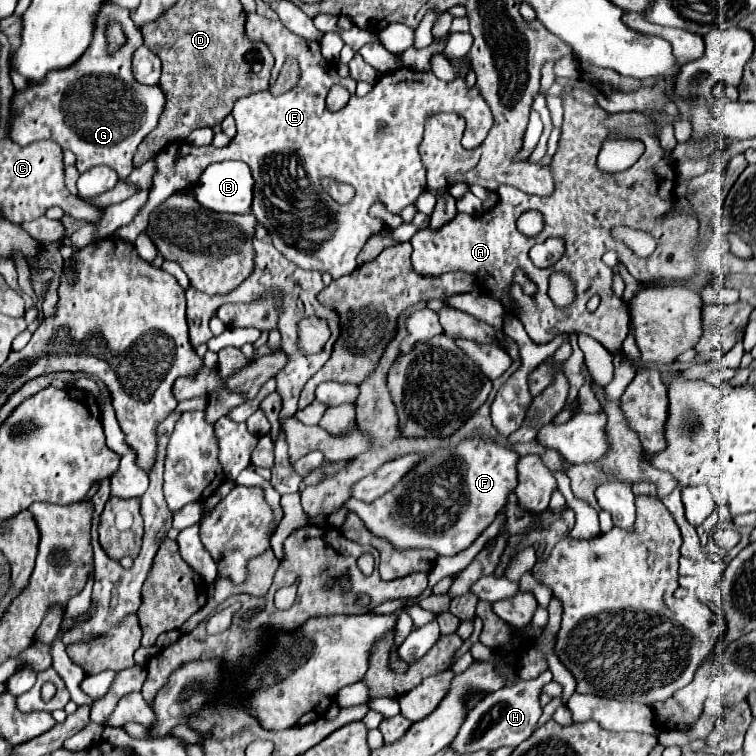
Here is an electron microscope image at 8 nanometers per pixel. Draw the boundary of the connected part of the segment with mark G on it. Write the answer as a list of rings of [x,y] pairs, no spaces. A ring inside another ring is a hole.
[[[104,3],[98,17],[96,17],[96,23],[94,23],[92,43],[76,63],[72,63],[66,69],[58,69],[58,71],[48,73],[40,83],[28,83],[28,87],[24,91],[14,91],[6,137],[18,145],[26,145],[32,141],[42,141],[42,139],[52,139],[62,149],[70,149],[76,155],[76,169],[80,173],[86,173],[88,169],[92,169],[96,165],[106,165],[106,167],[112,167],[120,179],[126,179],[130,175],[130,171],[134,169],[132,157],[134,157],[138,143],[142,143],[144,135],[148,135],[158,125],[158,115],[164,107],[162,89],[140,85],[132,75],[132,53],[140,45],[142,45],[142,35],[138,31],[138,27],[130,21],[128,9],[112,5],[112,3]],[[110,19],[120,21],[124,27],[124,33],[128,37],[126,45],[114,55],[108,55],[106,35],[104,35],[106,23]]]

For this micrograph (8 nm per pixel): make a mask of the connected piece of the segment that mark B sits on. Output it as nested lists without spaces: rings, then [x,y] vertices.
[[[238,161],[212,163],[194,185],[202,207],[218,213],[250,213],[254,179],[250,167]]]

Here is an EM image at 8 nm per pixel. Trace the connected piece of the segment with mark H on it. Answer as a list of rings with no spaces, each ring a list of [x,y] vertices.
[[[546,670],[536,679],[530,679],[530,681],[518,679],[516,683],[494,691],[494,695],[486,695],[486,699],[480,699],[474,705],[474,709],[470,711],[470,715],[466,717],[466,723],[462,723],[462,727],[458,731],[458,739],[454,739],[452,747],[458,753],[470,753],[470,751],[478,751],[478,749],[494,751],[500,747],[520,745],[536,729],[536,723],[542,715],[540,693],[542,693],[542,687],[552,680],[551,671]]]

